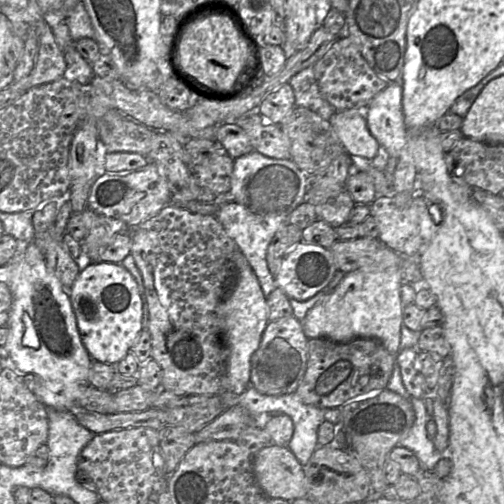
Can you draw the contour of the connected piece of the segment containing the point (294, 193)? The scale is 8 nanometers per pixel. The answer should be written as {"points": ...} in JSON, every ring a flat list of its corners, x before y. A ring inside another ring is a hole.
{"points":[[253,150,234,159,230,190,212,202,219,206,217,219,252,267,265,297,277,287,267,264,268,246,290,213,305,201,309,187,309,175,291,159,270,158]]}

